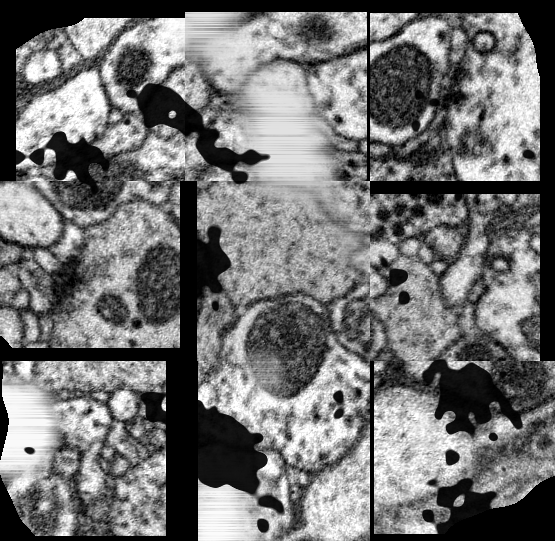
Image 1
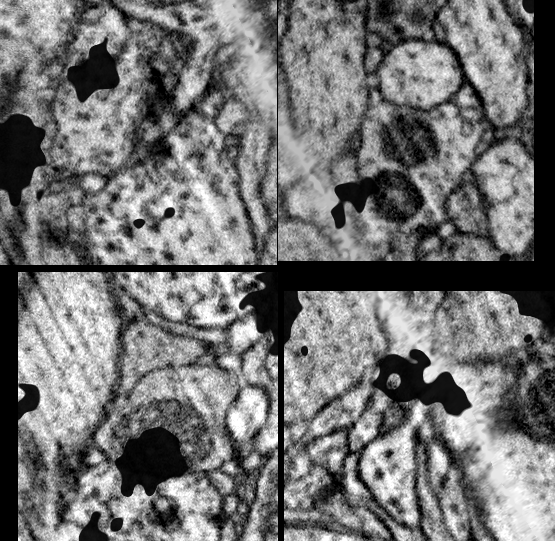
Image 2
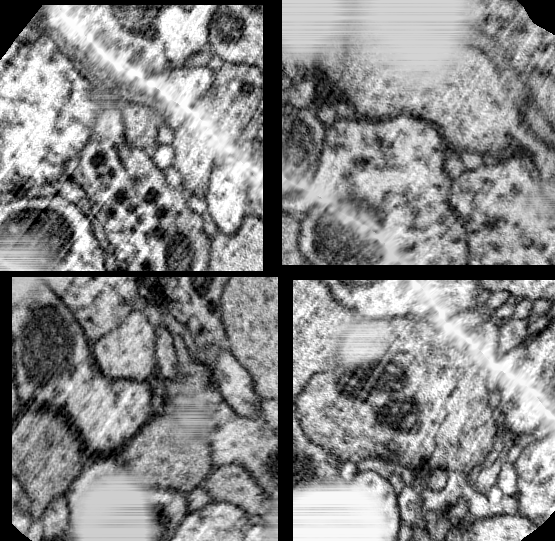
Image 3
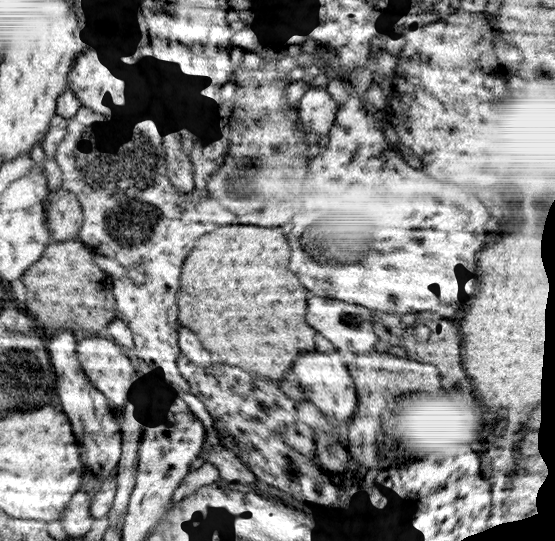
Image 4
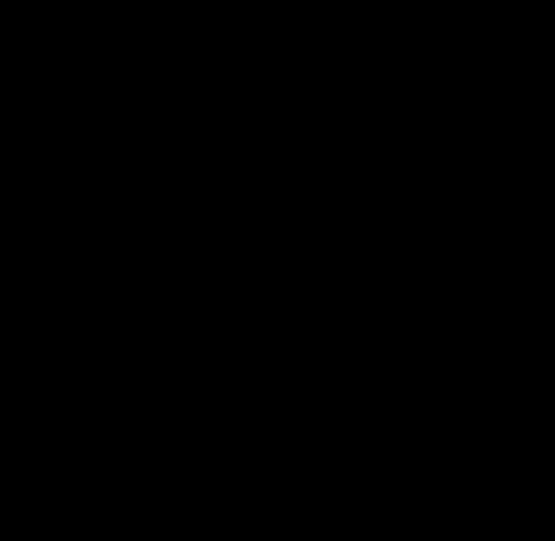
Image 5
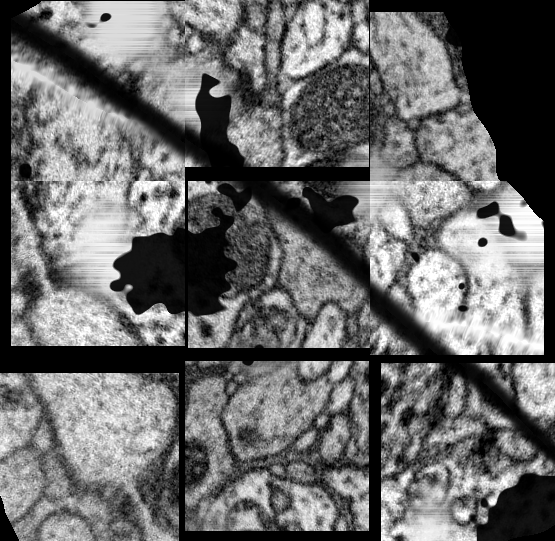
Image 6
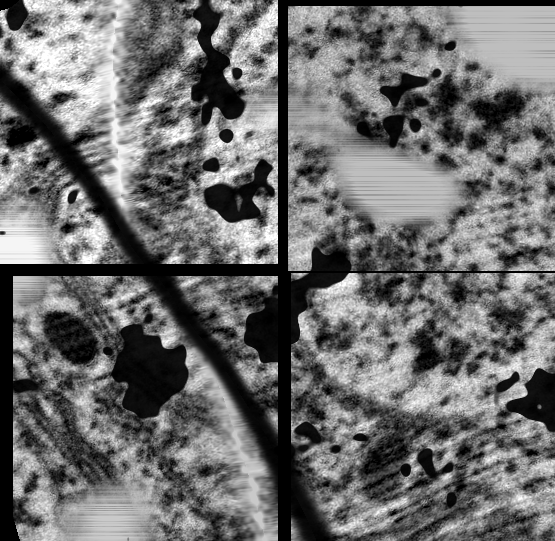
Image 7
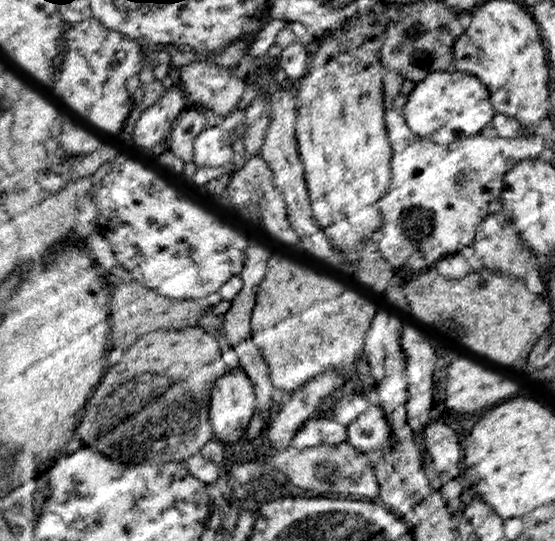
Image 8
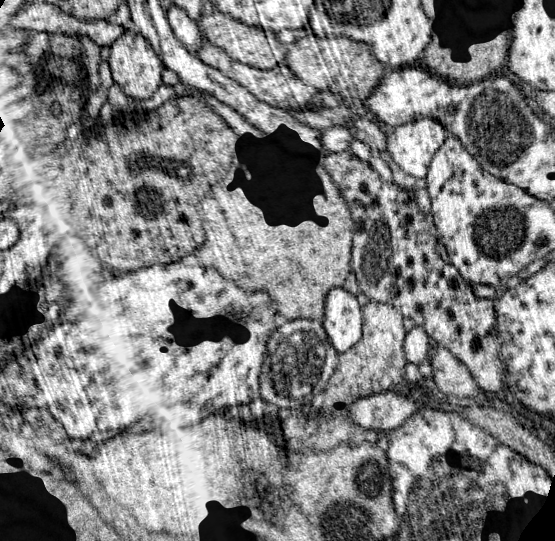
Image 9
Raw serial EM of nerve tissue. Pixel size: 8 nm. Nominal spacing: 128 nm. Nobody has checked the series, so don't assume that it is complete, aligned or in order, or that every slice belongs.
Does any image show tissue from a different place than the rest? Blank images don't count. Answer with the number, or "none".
7

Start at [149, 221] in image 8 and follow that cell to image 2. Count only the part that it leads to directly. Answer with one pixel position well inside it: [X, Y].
[159, 234]

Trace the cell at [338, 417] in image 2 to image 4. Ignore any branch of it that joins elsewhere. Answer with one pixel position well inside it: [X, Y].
[188, 345]

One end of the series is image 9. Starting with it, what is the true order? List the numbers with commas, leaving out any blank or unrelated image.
9, 3, 1, 6, 4, 2, 8

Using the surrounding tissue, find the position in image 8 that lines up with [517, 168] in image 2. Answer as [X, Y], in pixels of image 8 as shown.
[545, 193]

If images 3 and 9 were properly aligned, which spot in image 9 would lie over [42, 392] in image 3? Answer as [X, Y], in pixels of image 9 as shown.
[485, 89]

